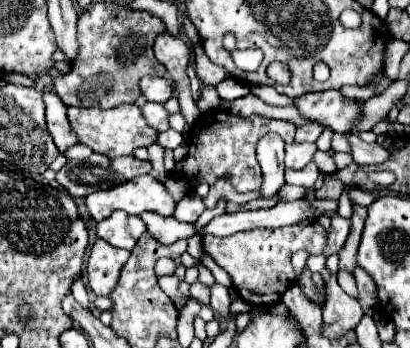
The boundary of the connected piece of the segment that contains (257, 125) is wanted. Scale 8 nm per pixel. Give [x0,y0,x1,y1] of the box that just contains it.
[176,111,297,191]

